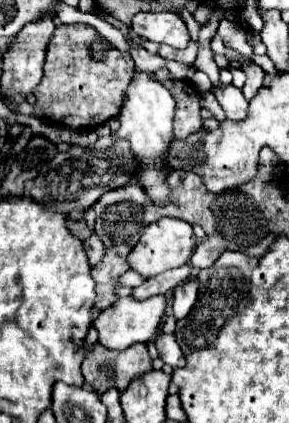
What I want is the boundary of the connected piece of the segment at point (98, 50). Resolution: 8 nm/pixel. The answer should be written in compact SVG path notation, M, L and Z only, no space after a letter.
M98 36L92 44L90 44L90 52L92 52L92 60L96 60L96 62L100 62L102 58L104 58L104 50L110 46L110 42L106 40L106 38L102 38L102 36Z

